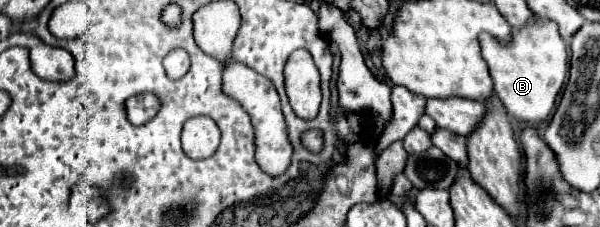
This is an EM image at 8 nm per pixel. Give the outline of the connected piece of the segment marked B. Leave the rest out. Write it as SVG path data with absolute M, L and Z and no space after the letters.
M537 19L529 31L515 29L511 43L497 43L497 39L481 35L481 49L493 79L495 95L507 109L509 117L531 125L545 121L555 109L557 95L569 73L567 45L559 35L557 25L549 23L549 19Z

